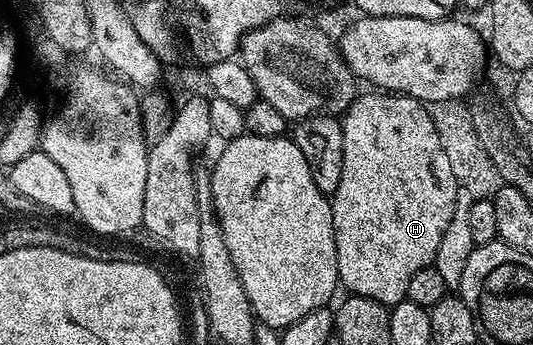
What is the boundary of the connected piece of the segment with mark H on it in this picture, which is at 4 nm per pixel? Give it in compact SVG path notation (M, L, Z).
M367 91L364 95L356 96L355 102L347 108L346 113L342 114L343 123L343 158L341 159L341 183L337 183L337 191L330 194L329 200L331 210L333 211L333 231L335 232L335 242L337 243L337 271L339 272L339 284L346 290L348 294L356 297L364 297L365 299L377 299L377 303L388 307L407 300L407 292L409 291L409 283L413 280L413 275L417 275L417 271L421 271L427 265L434 265L435 256L437 255L437 247L441 244L441 238L445 236L445 227L449 227L449 219L453 219L453 211L455 210L455 200L459 194L460 187L455 181L453 170L449 167L449 158L445 156L445 147L441 147L441 138L437 135L437 127L433 127L433 119L431 118L430 108L424 102L418 101L416 97L404 97L401 93L388 93L386 91Z

